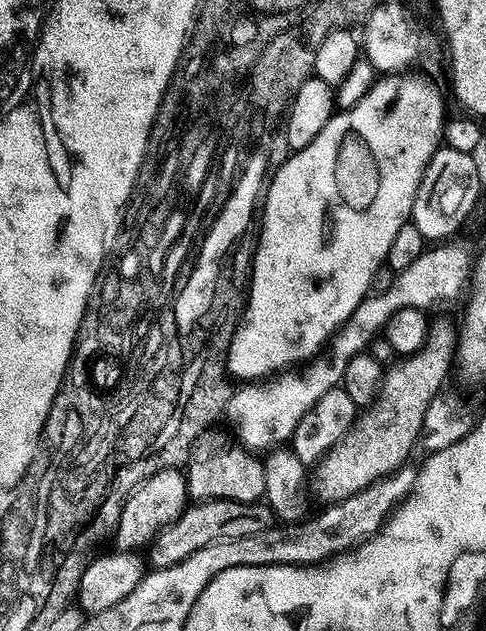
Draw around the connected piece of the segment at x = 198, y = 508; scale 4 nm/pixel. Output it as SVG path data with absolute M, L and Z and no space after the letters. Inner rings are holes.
M216 499L215 501L200 501L191 504L174 522L166 529L161 529L150 542L151 566L154 569L172 567L192 551L200 551L210 541L223 541L224 539L236 539L244 535L256 535L256 531L264 531L275 524L276 516L270 506L262 501L229 501L228 499Z

